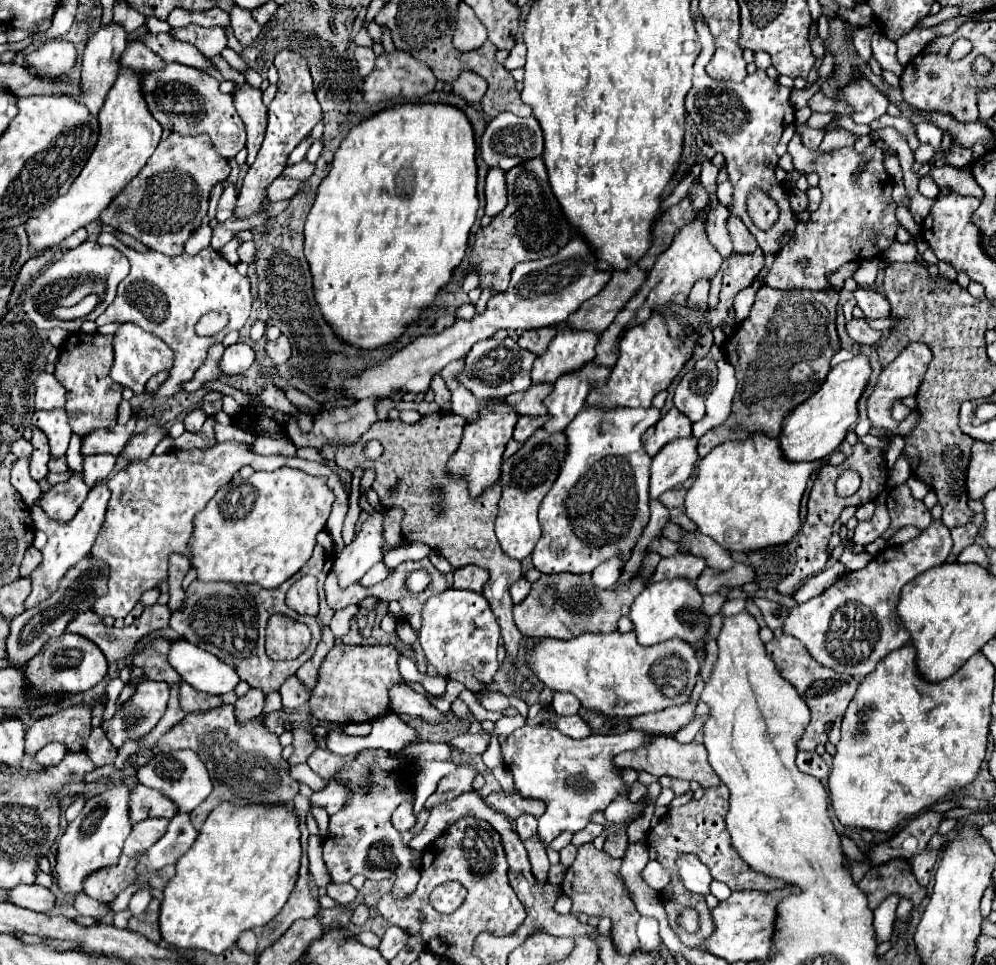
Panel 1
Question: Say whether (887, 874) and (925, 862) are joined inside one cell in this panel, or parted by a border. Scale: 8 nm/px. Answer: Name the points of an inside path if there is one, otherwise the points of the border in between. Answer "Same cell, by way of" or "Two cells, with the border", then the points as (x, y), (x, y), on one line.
Two cells, with the border (908, 859), (908, 863), (911, 865), (912, 873), (915, 875), (917, 882), (919, 882), (921, 886), (925, 887)

